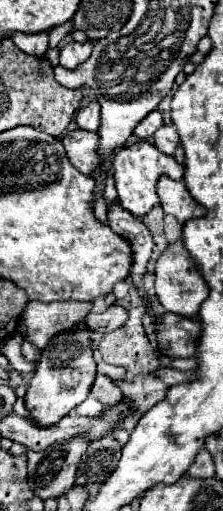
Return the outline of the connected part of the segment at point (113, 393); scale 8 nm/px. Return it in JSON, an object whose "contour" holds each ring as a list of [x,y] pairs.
{"contour":[[[96,375],[95,383],[91,387],[91,395],[99,398],[99,401],[105,405],[113,405],[113,403],[121,401],[121,397],[123,397],[121,389],[105,375]]]}

